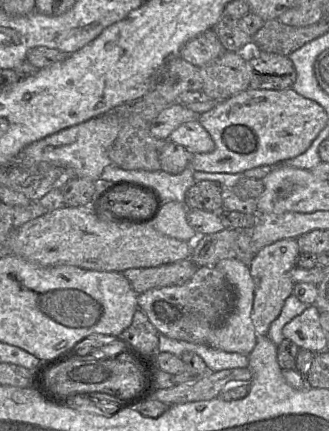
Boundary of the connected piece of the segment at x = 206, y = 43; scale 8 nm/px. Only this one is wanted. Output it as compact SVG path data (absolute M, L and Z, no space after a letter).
M213 28L188 41L180 52L184 60L203 68L225 52Z

